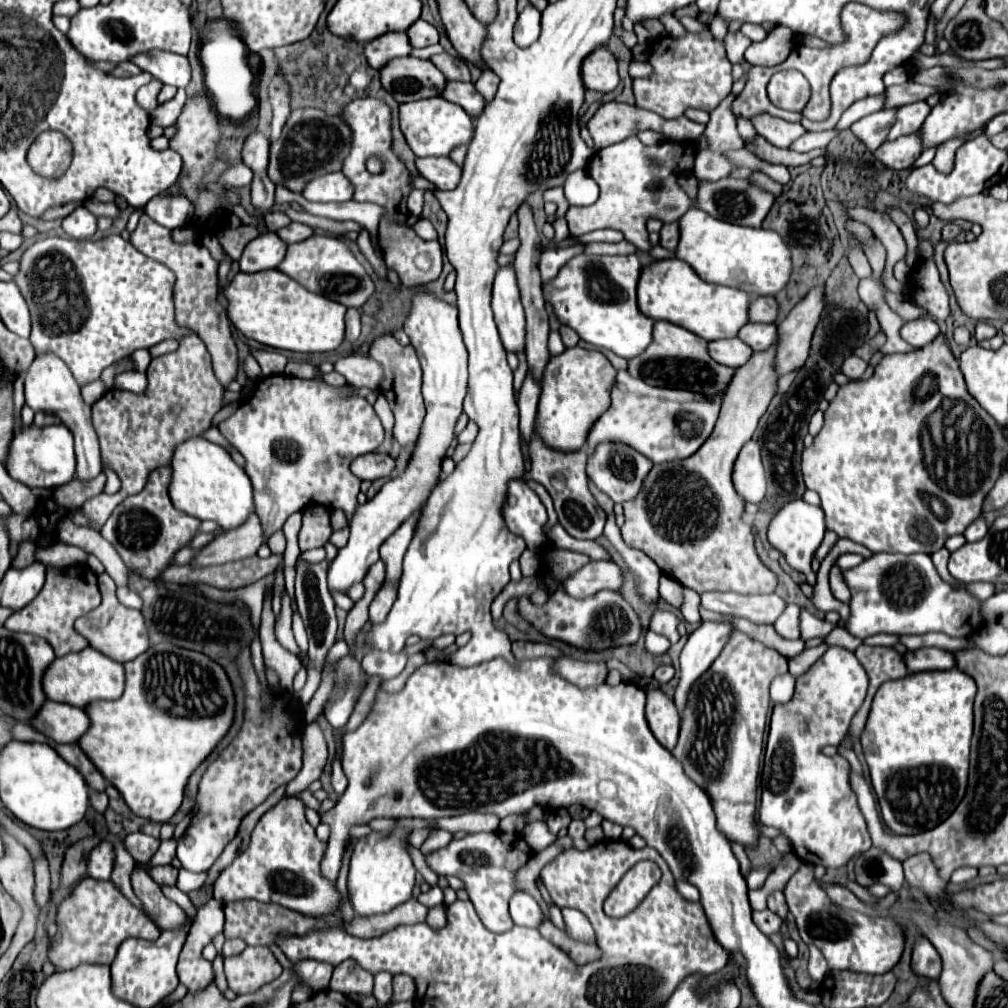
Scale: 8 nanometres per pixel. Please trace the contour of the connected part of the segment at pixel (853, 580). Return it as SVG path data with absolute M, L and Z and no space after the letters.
M874 553L859 566L844 571L842 577L852 593L851 618L845 628L858 639L876 633L924 635L930 631L940 631L950 637L968 637L982 625L980 601L968 591L944 583L926 553Z

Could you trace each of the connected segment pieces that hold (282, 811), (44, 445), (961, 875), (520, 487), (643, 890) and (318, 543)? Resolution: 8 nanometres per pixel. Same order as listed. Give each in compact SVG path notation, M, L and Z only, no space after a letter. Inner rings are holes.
M282 797L266 811L252 831L248 849L222 871L214 883L214 899L220 903L238 899L258 899L262 903L278 903L304 915L338 915L342 893L336 881L326 881L320 871L326 843L316 837L314 827L306 821L306 805L298 797Z
M22 425L10 441L10 455L6 459L6 471L12 479L24 483L26 487L58 487L72 481L76 473L76 455L74 455L74 437L66 425Z
M960 867L960 869L956 869L954 873L952 873L952 883L968 883L968 881L972 881L974 877L978 875L978 871L974 869L974 867Z
M524 479L508 483L504 517L506 517L508 529L524 537L530 551L538 553L546 545L546 537L542 533L542 527L548 521L546 509Z
M640 861L630 867L604 901L604 913L608 913L610 917L628 915L660 881L660 875L662 873L654 861Z
M318 505L304 513L302 529L298 533L302 551L324 547L324 543L328 541L330 535L332 535L332 527L330 527L330 513L326 507Z

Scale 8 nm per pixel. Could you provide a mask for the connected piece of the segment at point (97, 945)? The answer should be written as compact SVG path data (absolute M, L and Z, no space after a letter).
M84 877L60 903L56 913L56 927L58 931L50 939L48 959L58 971L74 969L78 963L110 965L124 939L142 937L154 941L160 937L160 929L120 891L116 891L112 881L98 881L92 877Z

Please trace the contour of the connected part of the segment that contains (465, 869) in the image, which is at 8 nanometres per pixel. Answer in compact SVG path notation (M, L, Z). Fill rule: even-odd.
M502 831L494 833L472 833L462 837L460 841L450 841L444 849L434 851L426 857L428 865L438 875L456 875L466 885L476 913L480 921L494 933L502 933L512 929L508 901L518 891L516 887L516 871L528 863L532 857L530 845L524 841L522 835L504 835Z

